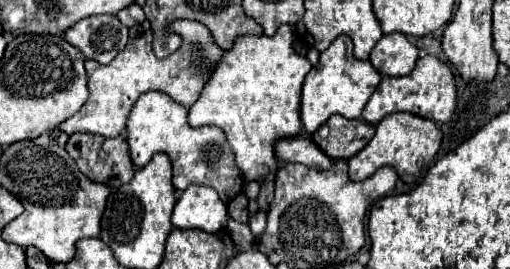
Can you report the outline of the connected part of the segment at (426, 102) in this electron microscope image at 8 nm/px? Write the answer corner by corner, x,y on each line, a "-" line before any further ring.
426,55
416,61
416,67
410,75
404,77
382,77
378,89
370,97
370,101
364,107
362,119
376,125
380,119
384,119
390,113
396,111
410,111
414,115
434,119
436,123
446,123
452,119
456,109
456,83
452,69
440,61
434,55

